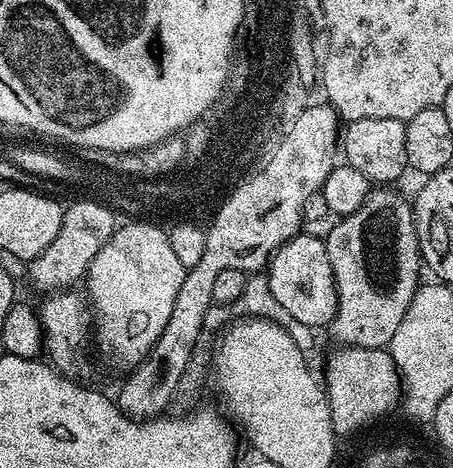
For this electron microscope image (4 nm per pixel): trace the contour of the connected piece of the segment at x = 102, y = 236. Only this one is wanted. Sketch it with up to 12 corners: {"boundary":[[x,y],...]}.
{"boundary":[[90,197],[62,212],[56,241],[29,260],[42,293],[75,286],[114,235]]}

